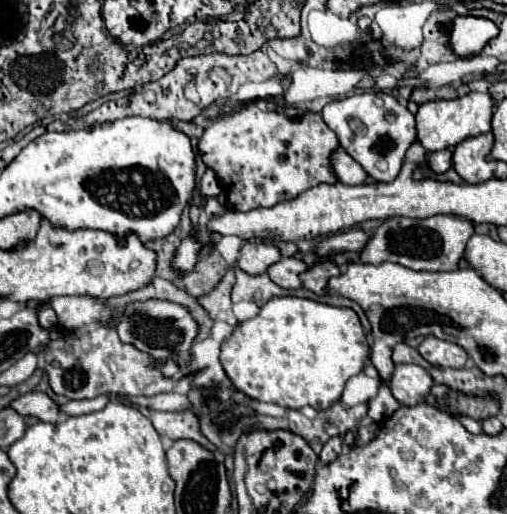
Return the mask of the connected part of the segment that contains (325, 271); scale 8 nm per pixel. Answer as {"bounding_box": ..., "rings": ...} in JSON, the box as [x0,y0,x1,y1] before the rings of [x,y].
{"bounding_box":[301,262,339,294],"rings":[[[317,262],[313,268],[309,268],[305,274],[301,274],[303,286],[315,294],[329,294],[327,282],[333,276],[339,276],[339,268],[333,262]]]}

